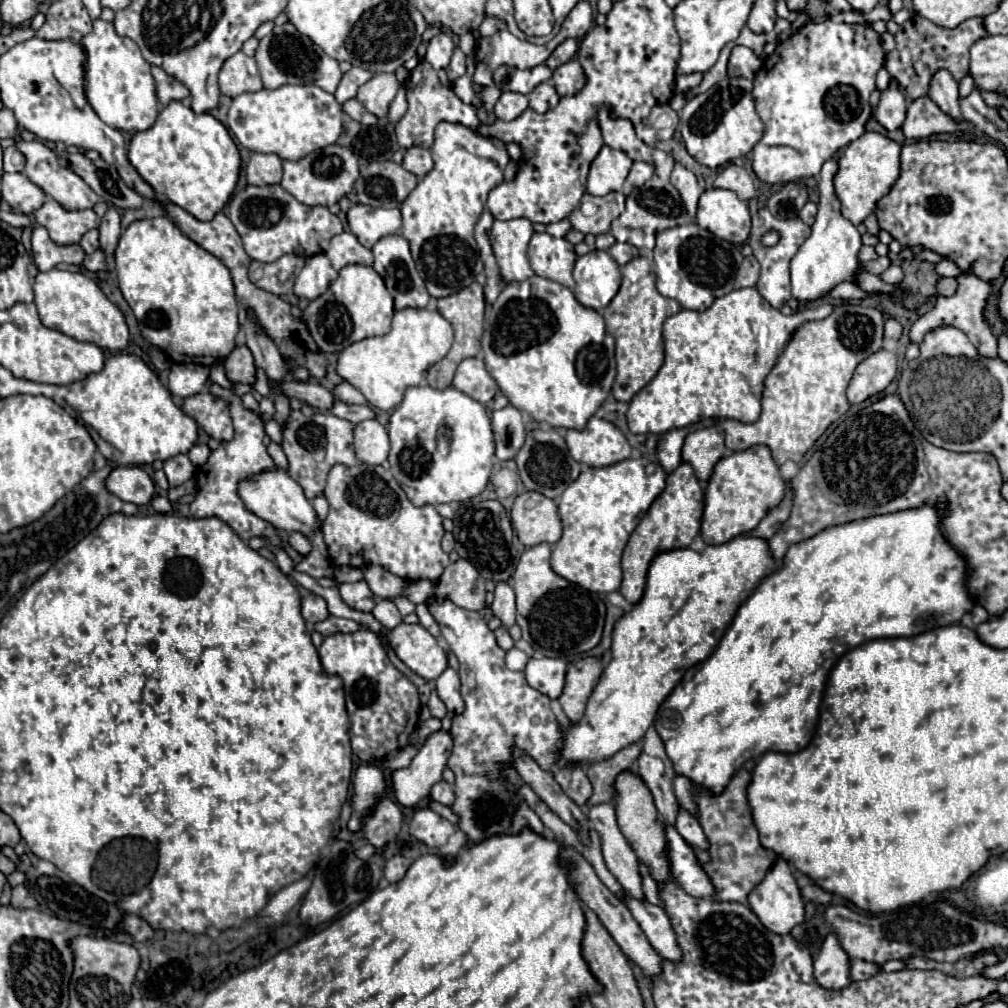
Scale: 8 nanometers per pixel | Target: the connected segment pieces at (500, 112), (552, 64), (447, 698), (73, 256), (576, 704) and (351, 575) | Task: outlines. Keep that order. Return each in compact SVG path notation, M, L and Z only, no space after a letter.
M503 92L495 104L495 116L499 120L515 120L529 106L527 96L517 92Z
M569 38L569 40L565 40L563 44L559 44L559 46L553 50L553 54L547 58L545 64L547 64L551 70L555 70L557 66L569 62L575 54L577 54L577 40Z
M447 668L437 680L435 680L435 688L437 688L437 694L439 698L445 702L449 714L455 714L459 716L463 712L463 698L461 698L461 682L459 682L459 676L453 668Z
M37 226L33 230L31 236L31 248L33 248L33 256L37 262L37 268L41 272L47 272L51 268L55 268L57 264L73 264L73 266L81 266L85 252L79 244L69 244L69 246L59 246L55 244L47 230L43 226Z
M595 656L581 658L567 668L565 688L563 688L563 694L559 696L559 702L571 722L579 722L583 718L585 704L595 684L599 682L601 672L603 672L601 658L595 658Z
M335 568L333 570L333 578L341 584L341 582L357 582L357 580L361 580L363 578L363 574L361 574L361 570L359 568Z

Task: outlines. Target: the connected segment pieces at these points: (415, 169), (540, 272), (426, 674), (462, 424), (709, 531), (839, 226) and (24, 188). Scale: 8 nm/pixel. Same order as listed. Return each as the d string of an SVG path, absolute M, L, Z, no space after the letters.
M421 146L407 148L405 156L403 156L403 168L409 170L409 172L413 172L421 180L433 168L431 152L427 148L421 148Z
M535 232L529 242L527 256L537 276L549 278L567 288L575 286L573 264L577 260L577 254L573 250L573 244L569 244L565 238L553 238L549 234Z
M401 622L395 626L391 632L391 648L405 666L425 680L435 680L447 668L445 650L421 624Z
M453 380L451 386L445 390L422 386L422 382L421 386L419 384L407 388L403 402L391 414L387 432L391 440L391 450L389 450L391 472L413 504L423 506L423 504L441 504L441 502L463 502L485 490L491 476L493 454L495 454L491 420L487 410L477 400L471 400L467 394L453 388Z
M763 444L751 446L743 452L723 456L707 482L703 492L703 516L701 516L701 538L707 544L725 544L739 534L751 532L763 516L775 508L785 496L785 480L779 474L771 450Z
M835 154L827 164L823 164L819 174L819 212L815 224L811 226L811 236L803 242L795 258L791 260L791 294L797 300L813 300L829 292L839 282L853 282L859 274L859 250L861 250L861 234L857 228L843 218L841 204L833 190L833 178L837 174L837 160Z
M3 174L1 176L1 198L21 214L33 214L43 206L45 192L33 184L25 174Z

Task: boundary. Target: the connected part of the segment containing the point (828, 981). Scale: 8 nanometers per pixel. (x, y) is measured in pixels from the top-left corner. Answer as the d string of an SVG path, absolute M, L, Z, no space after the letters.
M829 932L815 960L815 980L823 988L841 990L853 982L849 976L849 970L851 970L851 958L843 950L837 934Z

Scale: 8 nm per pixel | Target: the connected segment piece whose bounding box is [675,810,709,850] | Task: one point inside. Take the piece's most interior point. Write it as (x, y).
(687, 826)

